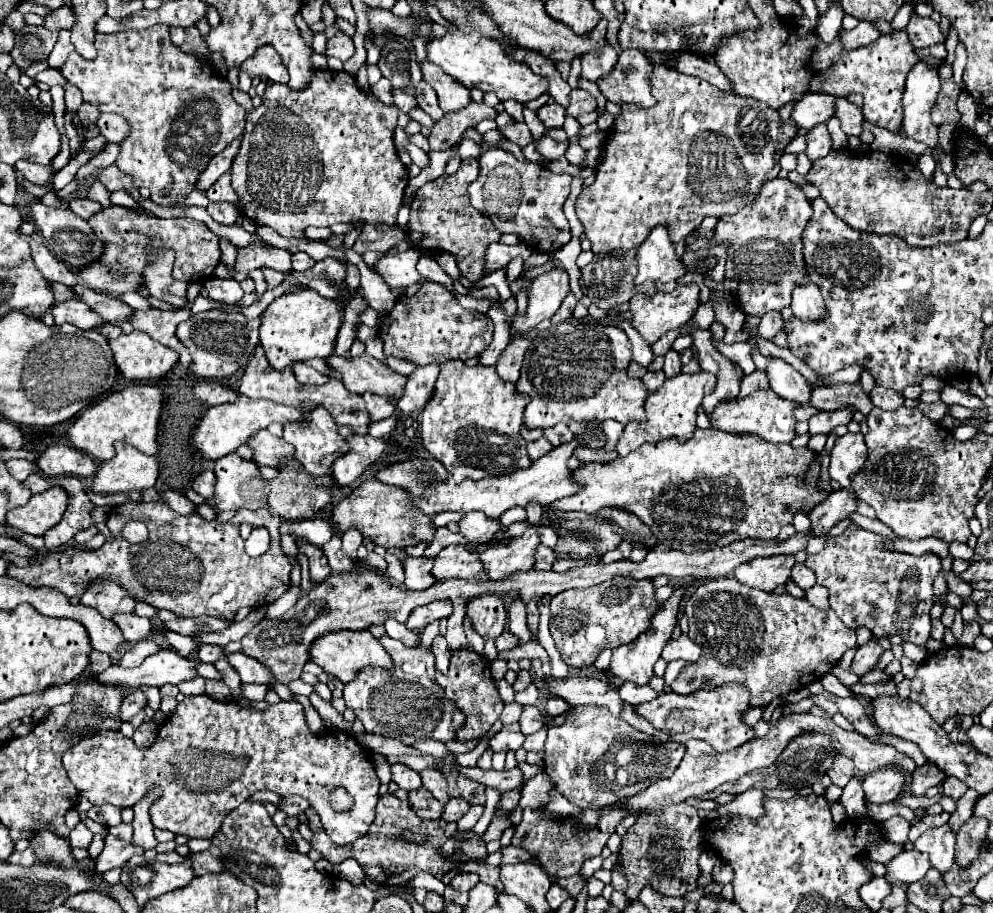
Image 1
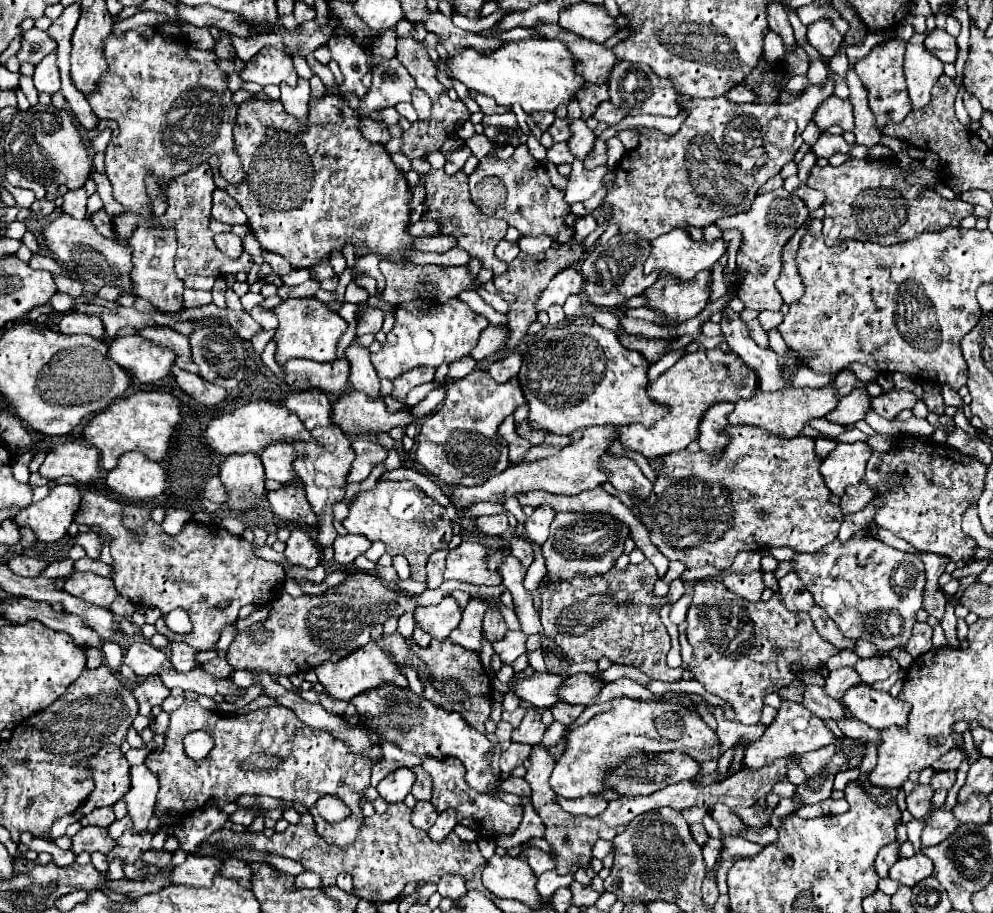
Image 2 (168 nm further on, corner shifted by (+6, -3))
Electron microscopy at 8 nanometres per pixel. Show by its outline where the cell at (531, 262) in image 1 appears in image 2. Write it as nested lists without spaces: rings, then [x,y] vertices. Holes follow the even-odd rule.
[[[431,169],[425,175],[425,191],[427,191],[427,205],[429,211],[423,215],[423,219],[433,219],[437,223],[441,223],[441,229],[445,235],[455,235],[457,243],[461,249],[469,251],[471,257],[477,257],[483,261],[483,267],[493,269],[495,275],[503,273],[507,267],[503,261],[499,261],[493,253],[493,249],[497,247],[497,243],[505,237],[507,231],[507,223],[501,219],[493,219],[493,217],[485,217],[477,205],[471,201],[469,197],[469,189],[467,189],[467,175],[463,171],[455,173],[455,175],[447,175],[443,169],[435,171]]]

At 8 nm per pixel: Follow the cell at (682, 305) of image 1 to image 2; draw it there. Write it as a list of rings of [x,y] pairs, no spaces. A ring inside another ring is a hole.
[[[711,271],[697,273],[693,281],[677,281],[677,277],[661,277],[645,291],[649,307],[663,311],[669,321],[689,321],[699,315],[711,297]]]

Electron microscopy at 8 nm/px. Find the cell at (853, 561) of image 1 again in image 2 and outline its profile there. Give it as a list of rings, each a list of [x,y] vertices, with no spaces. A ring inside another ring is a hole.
[[[851,537],[847,543],[833,541],[817,553],[795,553],[791,557],[791,569],[811,591],[815,605],[823,607],[829,613],[829,617],[837,623],[845,637],[853,641],[869,641],[881,651],[903,647],[911,637],[915,613],[921,609],[921,595],[925,587],[925,569],[919,555],[897,551],[875,537]]]

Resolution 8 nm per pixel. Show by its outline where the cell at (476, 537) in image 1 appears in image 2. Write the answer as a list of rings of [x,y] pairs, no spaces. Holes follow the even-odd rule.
[[[491,515],[491,517],[477,517],[477,527],[485,535],[503,535],[509,529],[507,515]]]

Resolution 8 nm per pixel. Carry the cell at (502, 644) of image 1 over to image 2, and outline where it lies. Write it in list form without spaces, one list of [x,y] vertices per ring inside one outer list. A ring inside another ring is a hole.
[[[509,631],[505,639],[493,643],[493,649],[501,657],[503,663],[511,665],[519,655],[523,655],[527,651],[525,641],[527,641],[527,635],[523,631]]]

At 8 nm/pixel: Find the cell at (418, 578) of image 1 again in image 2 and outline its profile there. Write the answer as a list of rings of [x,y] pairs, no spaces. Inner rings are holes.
[[[437,551],[429,557],[429,563],[427,563],[427,585],[429,585],[429,589],[437,589],[443,583],[445,557],[447,557],[447,551]]]

